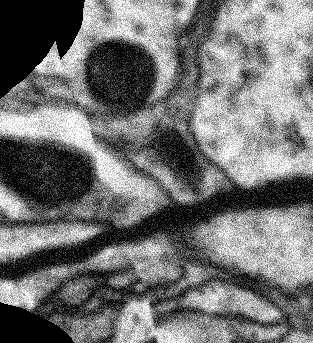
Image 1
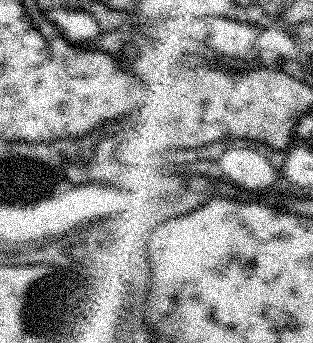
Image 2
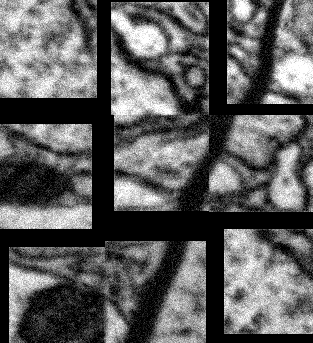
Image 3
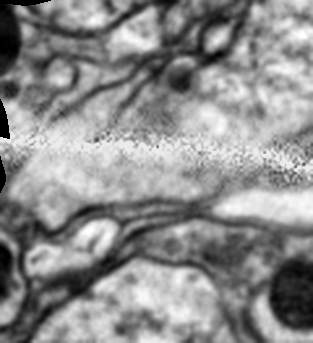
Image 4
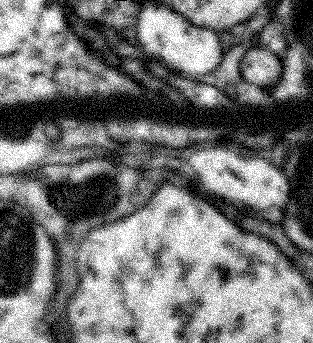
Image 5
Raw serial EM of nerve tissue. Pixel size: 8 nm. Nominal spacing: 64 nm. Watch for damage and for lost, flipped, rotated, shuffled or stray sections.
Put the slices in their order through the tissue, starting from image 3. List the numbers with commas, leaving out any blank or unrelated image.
3, 2, 4, 1, 5

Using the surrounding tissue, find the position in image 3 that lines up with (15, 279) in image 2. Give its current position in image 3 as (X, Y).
(22, 286)

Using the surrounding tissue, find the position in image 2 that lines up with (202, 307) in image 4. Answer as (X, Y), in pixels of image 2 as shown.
(166, 265)

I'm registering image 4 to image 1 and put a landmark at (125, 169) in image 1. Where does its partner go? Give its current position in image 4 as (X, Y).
(261, 217)

